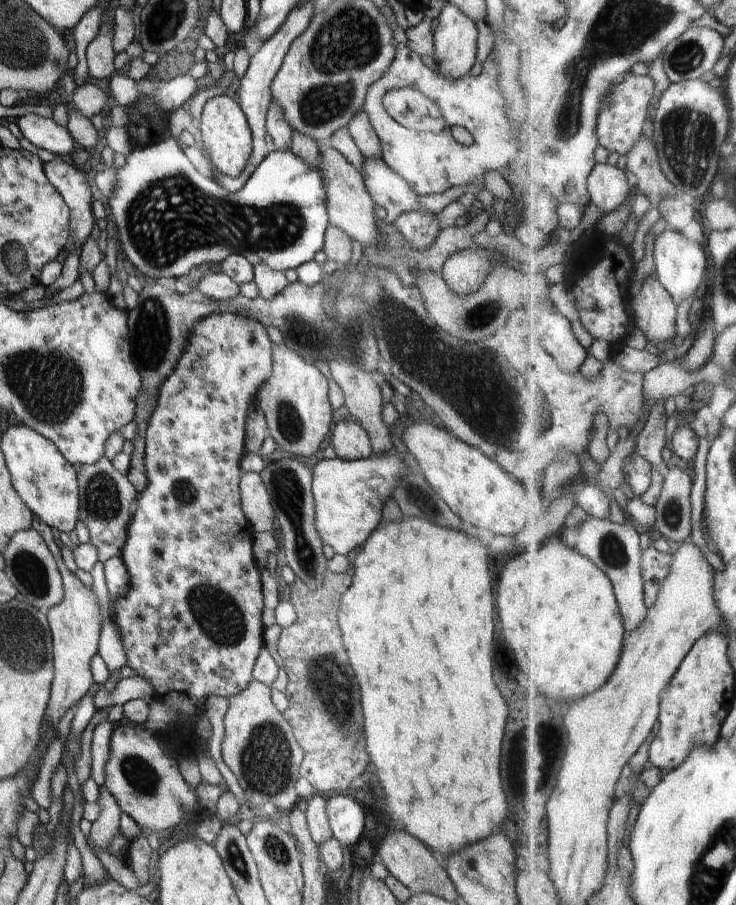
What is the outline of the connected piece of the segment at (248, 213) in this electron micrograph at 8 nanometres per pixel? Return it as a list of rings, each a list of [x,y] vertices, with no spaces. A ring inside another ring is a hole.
[[[171,137],[164,139],[161,143],[156,143],[154,146],[150,145],[144,149],[133,150],[127,156],[127,164],[124,167],[116,168],[116,190],[114,194],[108,196],[109,206],[112,210],[114,222],[112,224],[117,228],[118,246],[122,248],[120,255],[129,260],[147,279],[157,280],[162,277],[171,277],[180,279],[188,276],[188,272],[192,268],[199,268],[204,264],[216,264],[224,262],[230,254],[241,254],[252,264],[266,264],[268,268],[275,271],[284,272],[288,269],[298,268],[302,264],[314,259],[314,254],[322,250],[324,246],[324,233],[328,230],[328,215],[325,207],[325,190],[324,178],[318,168],[308,168],[308,164],[296,156],[291,150],[275,150],[270,152],[260,164],[258,168],[249,176],[245,185],[236,192],[230,192],[224,187],[221,187],[214,179],[202,176],[198,170],[192,166],[190,160],[184,151],[182,145],[178,140]]]

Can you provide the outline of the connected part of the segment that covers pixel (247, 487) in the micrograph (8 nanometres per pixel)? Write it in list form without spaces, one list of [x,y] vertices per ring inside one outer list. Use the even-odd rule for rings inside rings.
[[[255,472],[240,475],[241,507],[254,533],[276,532],[275,512],[262,478]]]

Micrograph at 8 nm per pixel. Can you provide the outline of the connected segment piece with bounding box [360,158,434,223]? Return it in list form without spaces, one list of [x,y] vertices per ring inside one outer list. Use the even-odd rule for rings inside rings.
[[[366,158],[362,165],[360,174],[364,186],[376,207],[386,210],[388,222],[394,223],[400,214],[411,210],[434,214],[420,204],[420,194],[414,192],[382,158]]]

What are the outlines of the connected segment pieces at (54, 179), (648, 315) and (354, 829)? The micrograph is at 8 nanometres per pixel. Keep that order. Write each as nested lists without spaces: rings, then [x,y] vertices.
[[[56,157],[43,166],[46,178],[62,195],[70,211],[70,242],[78,248],[98,233],[100,223],[92,213],[92,192],[84,174]]]
[[[653,273],[633,301],[636,324],[648,341],[657,345],[666,340],[669,346],[672,344],[677,332],[677,306],[658,273]]]
[[[326,796],[326,812],[333,837],[344,846],[355,846],[364,832],[364,812],[352,796]]]

